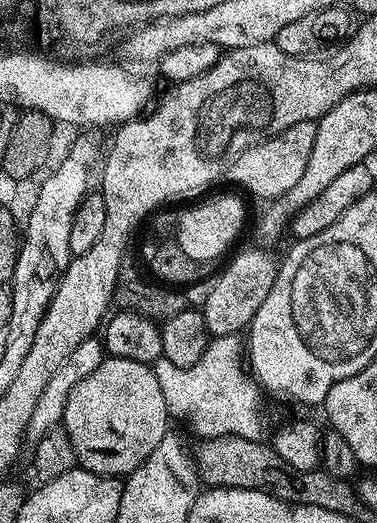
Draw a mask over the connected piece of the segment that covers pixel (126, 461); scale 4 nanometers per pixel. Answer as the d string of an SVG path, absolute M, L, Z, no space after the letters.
M105 357L89 377L77 381L73 393L69 393L69 401L65 401L62 428L69 433L69 441L73 441L73 449L78 466L98 475L126 477L137 470L142 463L157 449L161 437L169 433L167 427L169 412L165 405L165 397L161 394L161 385L155 376L154 366L141 361Z

